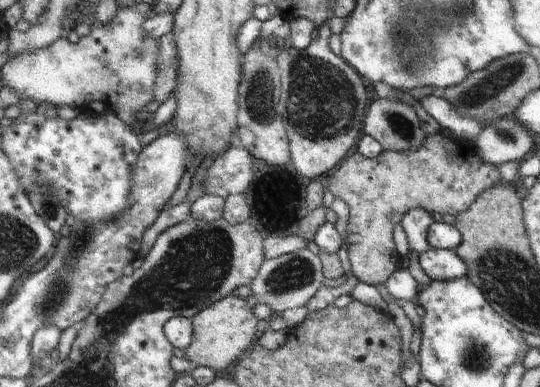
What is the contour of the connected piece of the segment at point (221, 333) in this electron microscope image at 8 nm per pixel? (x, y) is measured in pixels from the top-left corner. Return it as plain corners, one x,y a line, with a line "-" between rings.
228,296
216,301
202,312
190,318
193,326
192,342
184,349
184,358
198,366
208,366
213,371
224,370
234,362
254,340
256,318
244,300

